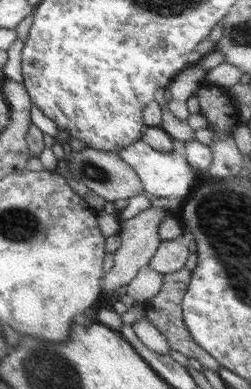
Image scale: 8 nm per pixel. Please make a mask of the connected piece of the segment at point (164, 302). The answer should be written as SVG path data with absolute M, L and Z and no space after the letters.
M185 268L172 274L163 275L163 283L159 292L149 301L145 302L145 320L153 327L156 327L157 331L165 337L170 349L181 353L181 355L185 355L187 358L193 357L203 368L215 372L219 363L204 348L192 340L192 336L189 335L188 328L185 327L184 320L181 316L180 303L183 301L185 291L188 289L190 278L190 271Z

